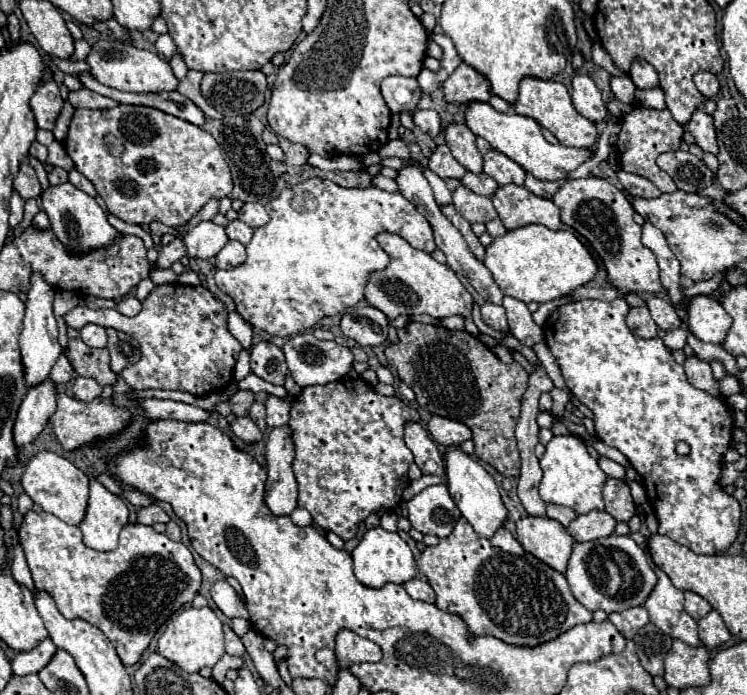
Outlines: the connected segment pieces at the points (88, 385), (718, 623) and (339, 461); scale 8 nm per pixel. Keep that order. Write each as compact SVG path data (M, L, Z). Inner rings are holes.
M78 376L72 386L74 398L80 402L92 402L96 396L100 396L100 390L102 390L102 386L96 380L82 378L82 376Z
M712 610L702 620L698 620L698 632L700 632L700 640L706 648L718 648L730 640L730 632L728 632L722 616L716 610Z
M344 378L324 386L306 386L298 398L292 402L290 410L290 430L294 442L294 462L292 470L298 482L298 506L312 514L312 522L326 532L338 534L342 540L356 536L358 526L368 514L378 510L396 510L402 502L402 492L410 484L408 466L414 460L412 452L402 440L404 422L408 418L418 418L404 400L396 396L380 396L362 378Z

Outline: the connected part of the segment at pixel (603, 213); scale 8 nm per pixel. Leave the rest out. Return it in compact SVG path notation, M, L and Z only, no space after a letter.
M598 176L566 180L554 194L554 204L560 208L560 220L592 244L606 268L608 282L620 294L658 294L662 290L656 256L642 244L642 226L634 222L634 208L622 190Z

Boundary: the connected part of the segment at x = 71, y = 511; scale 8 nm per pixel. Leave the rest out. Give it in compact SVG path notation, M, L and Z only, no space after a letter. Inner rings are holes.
M38 452L24 468L22 474L22 488L24 492L38 504L44 512L50 512L64 520L66 524L80 524L86 514L88 506L88 476L76 468L66 458L54 452Z

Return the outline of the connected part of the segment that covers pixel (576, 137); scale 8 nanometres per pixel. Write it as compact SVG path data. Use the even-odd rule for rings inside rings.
M524 78L520 82L520 94L514 104L514 110L522 116L528 116L536 120L540 126L550 130L562 146L572 146L572 148L586 148L594 146L598 140L598 130L596 124L590 122L588 118L580 116L570 100L570 94L562 82L556 80L538 80L538 78Z

